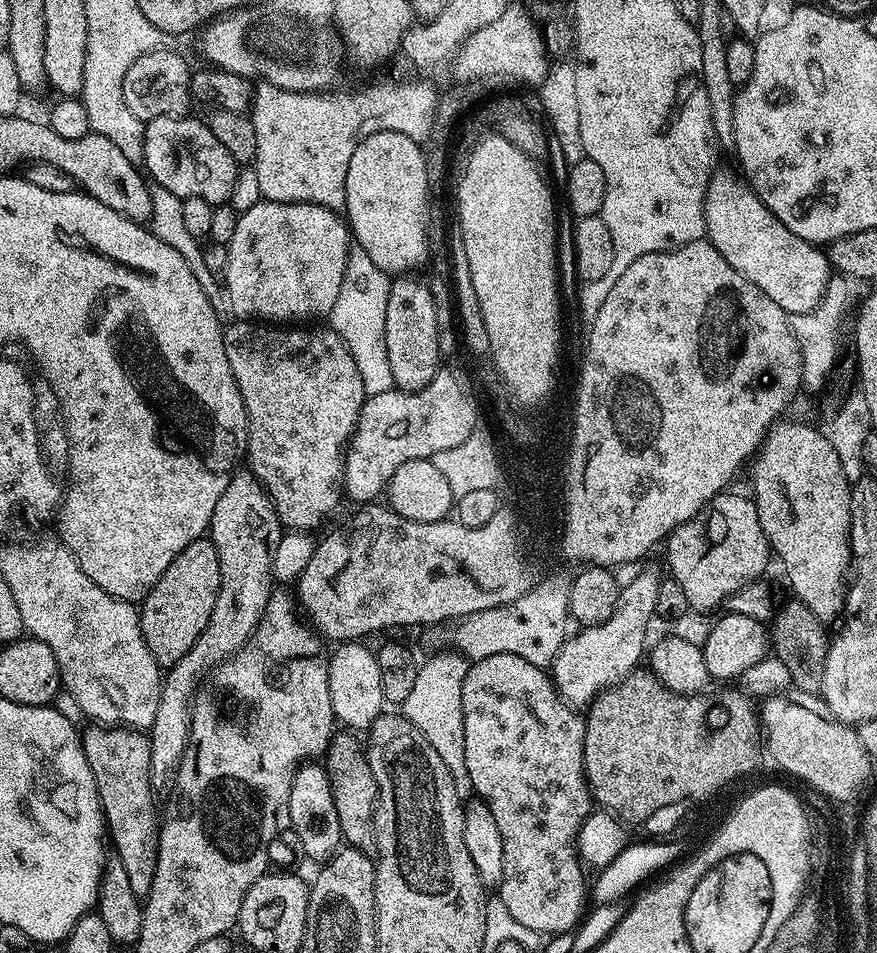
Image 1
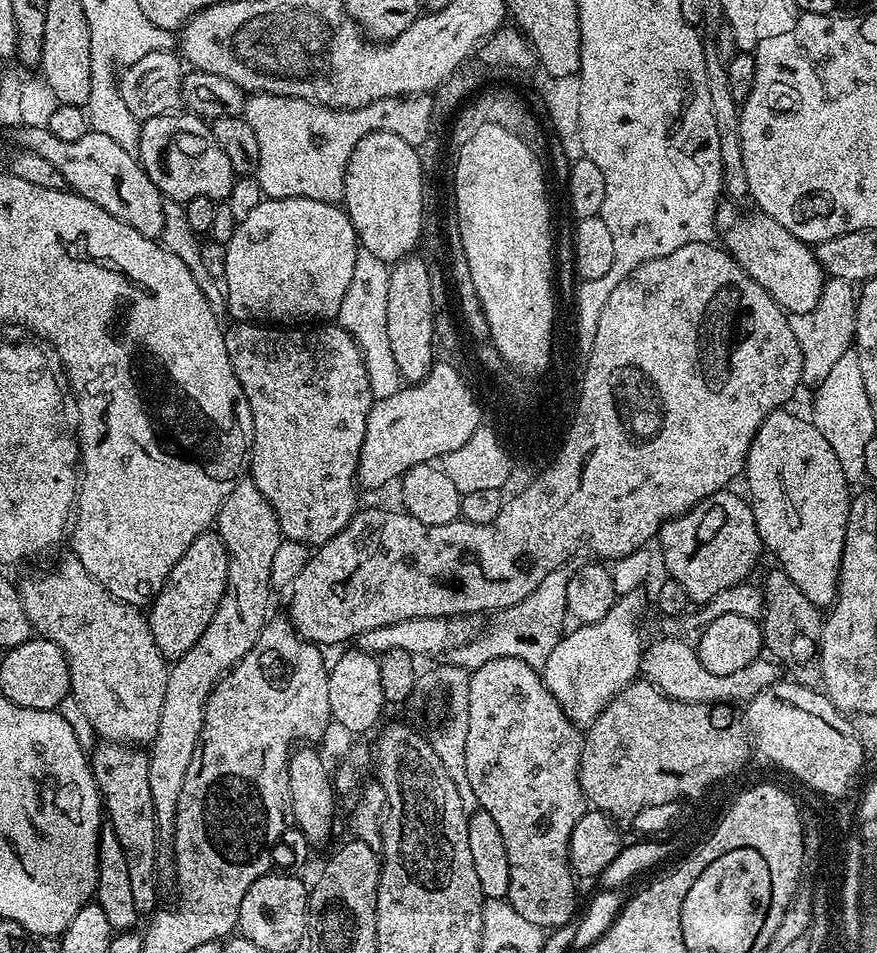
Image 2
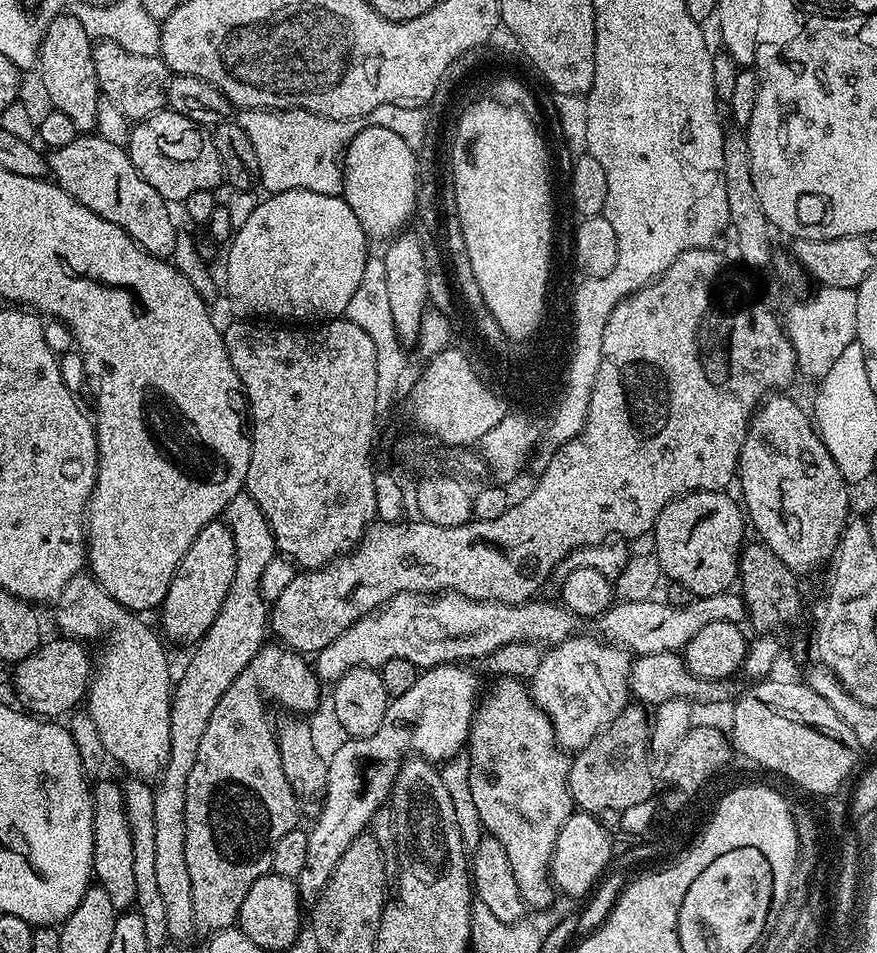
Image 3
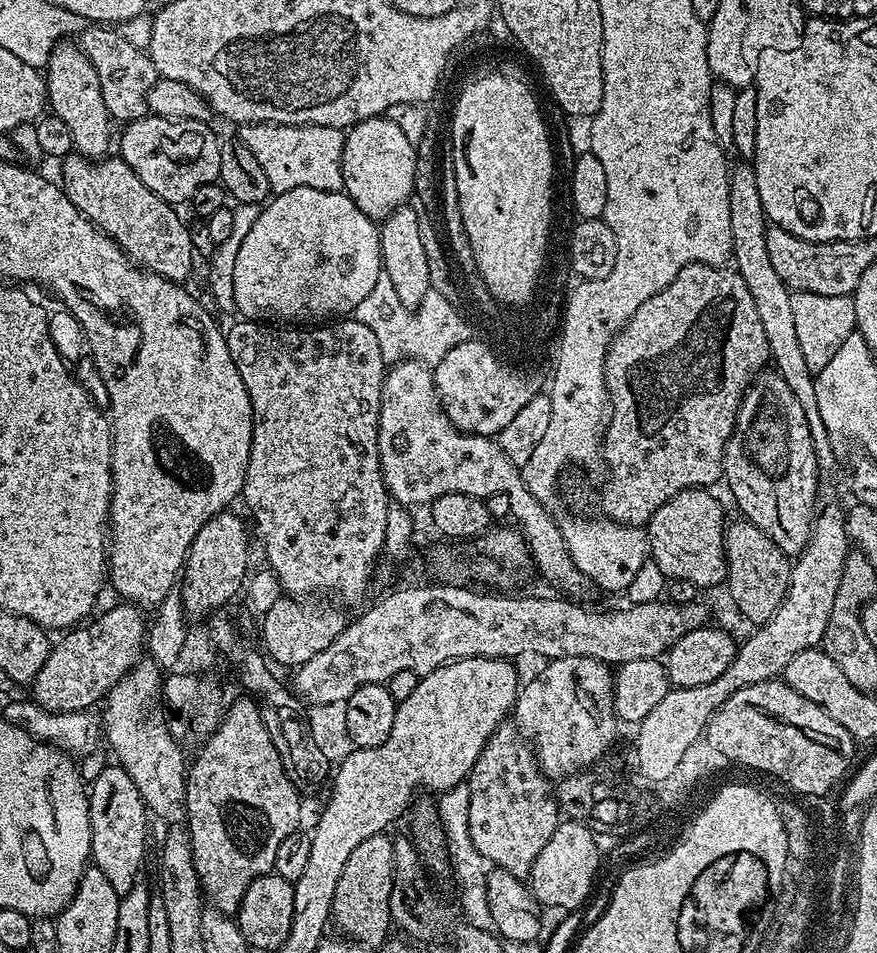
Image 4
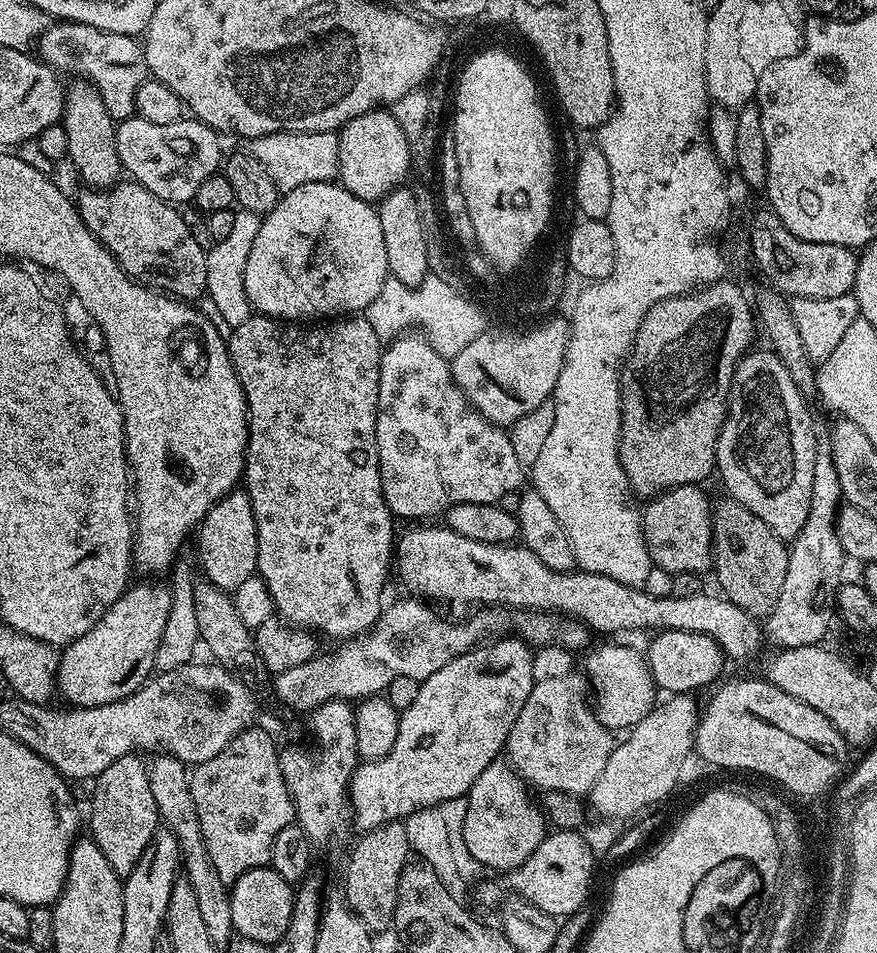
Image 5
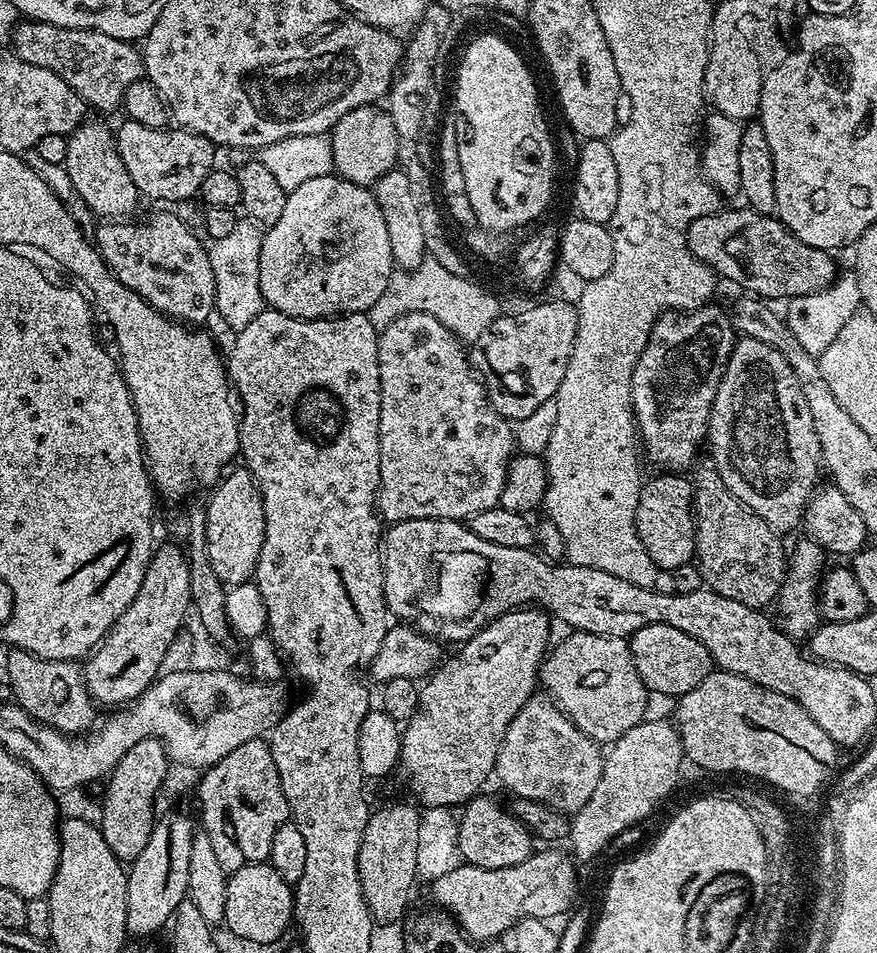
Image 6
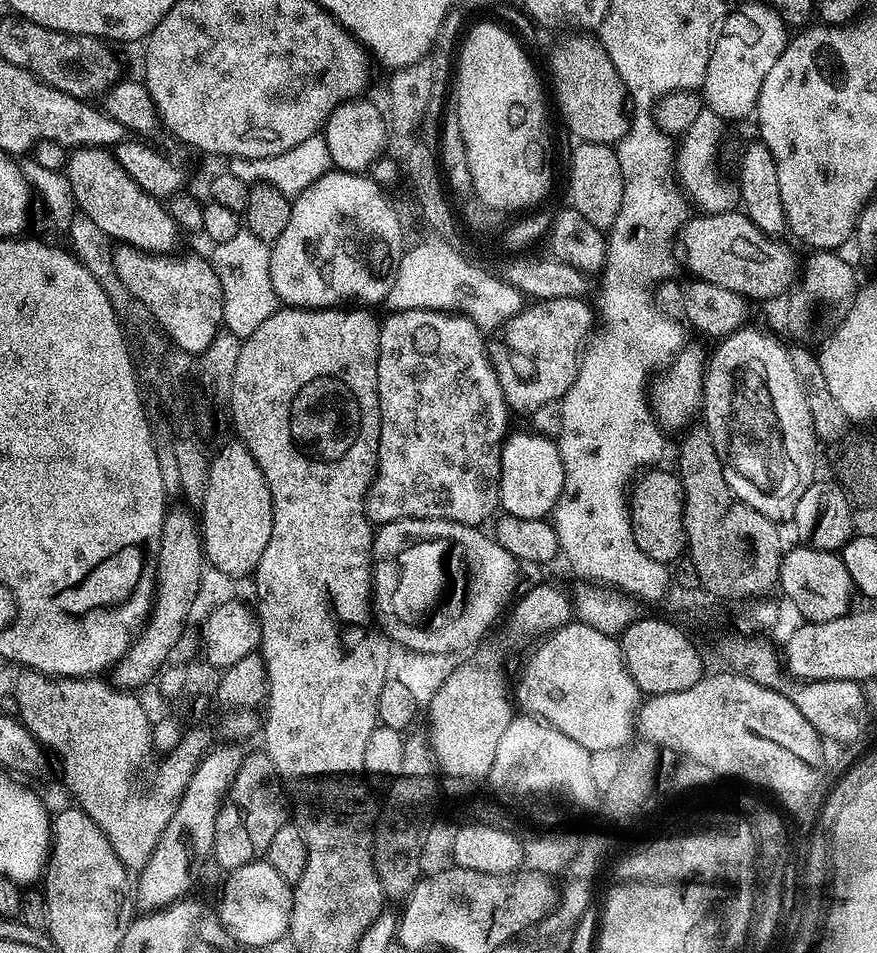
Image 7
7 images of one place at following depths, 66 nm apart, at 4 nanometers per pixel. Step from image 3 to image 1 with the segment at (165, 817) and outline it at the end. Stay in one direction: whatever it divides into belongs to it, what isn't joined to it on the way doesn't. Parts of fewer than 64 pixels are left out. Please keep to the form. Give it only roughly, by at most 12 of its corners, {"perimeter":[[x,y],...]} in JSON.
{"perimeter":[[251,470],[233,471],[210,539],[220,584],[198,642],[167,669],[148,741],[173,775],[190,701],[248,641],[274,591],[282,525]]}

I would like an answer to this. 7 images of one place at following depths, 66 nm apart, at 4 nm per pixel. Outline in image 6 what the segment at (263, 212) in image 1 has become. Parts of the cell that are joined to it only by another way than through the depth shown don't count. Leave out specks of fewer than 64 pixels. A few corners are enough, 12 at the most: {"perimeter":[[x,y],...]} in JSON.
{"perimeter":[[365,185],[288,193],[258,282],[299,320],[367,313],[392,283]]}

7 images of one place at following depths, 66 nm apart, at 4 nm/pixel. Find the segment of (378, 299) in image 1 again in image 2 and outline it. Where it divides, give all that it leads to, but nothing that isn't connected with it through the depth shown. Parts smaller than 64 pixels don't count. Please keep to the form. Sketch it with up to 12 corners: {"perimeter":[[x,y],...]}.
{"perimeter":[[357,255],[338,323],[373,397],[400,391],[386,334],[385,261]]}

